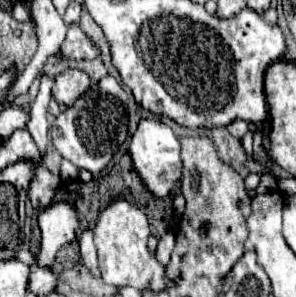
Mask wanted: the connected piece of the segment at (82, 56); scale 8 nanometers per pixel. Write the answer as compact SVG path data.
M73 24L55 56L65 60L95 60L99 56L99 46L77 24Z

